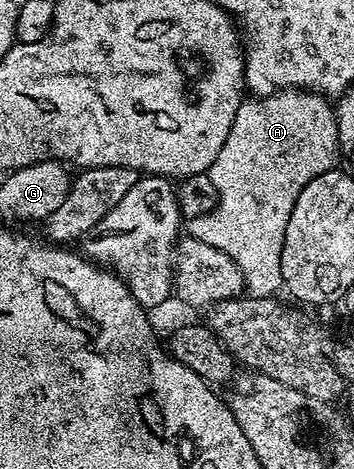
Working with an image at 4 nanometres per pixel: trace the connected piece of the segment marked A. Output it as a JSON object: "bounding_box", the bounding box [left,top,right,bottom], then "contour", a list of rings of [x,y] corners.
{"bounding_box":[188,89,338,297],"contour":[[[283,89],[274,92],[273,95],[247,98],[240,105],[240,109],[236,113],[236,121],[232,121],[232,129],[228,129],[228,137],[224,141],[224,145],[220,149],[216,161],[210,167],[209,174],[213,185],[216,187],[218,205],[213,214],[189,220],[188,231],[190,227],[191,233],[194,234],[191,236],[197,242],[208,245],[212,249],[220,249],[220,253],[228,253],[228,257],[232,257],[232,261],[236,261],[236,265],[242,271],[242,275],[245,276],[249,292],[253,296],[274,297],[279,294],[278,290],[280,292],[283,290],[282,250],[284,249],[284,229],[288,229],[288,217],[292,217],[292,209],[296,205],[296,201],[303,189],[313,179],[320,177],[325,171],[335,170],[337,163],[334,162],[338,159],[338,119],[334,116],[330,103],[331,100],[321,93],[303,91],[301,89]]]}

